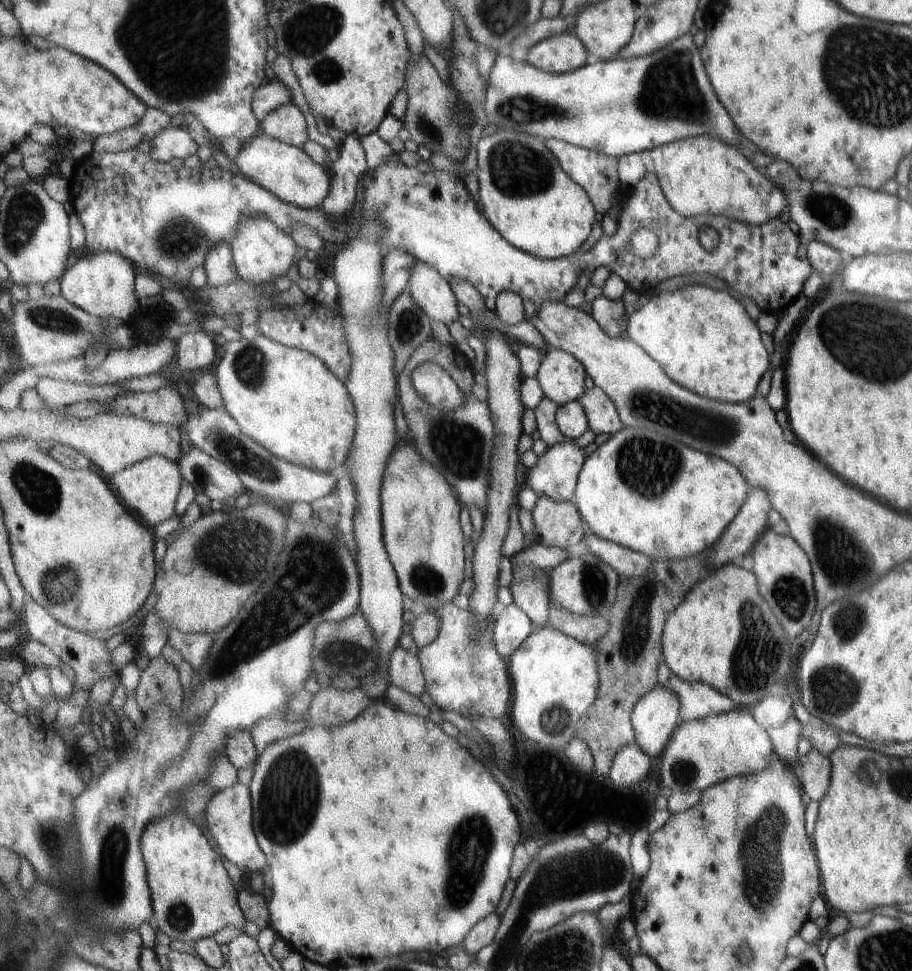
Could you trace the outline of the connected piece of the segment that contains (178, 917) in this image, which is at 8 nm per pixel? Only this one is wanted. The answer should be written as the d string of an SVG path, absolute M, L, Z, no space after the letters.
M180 810L172 818L152 822L144 836L144 856L148 858L157 924L174 940L192 945L228 926L246 928L248 919L240 908L239 892L224 866L223 855L186 812Z

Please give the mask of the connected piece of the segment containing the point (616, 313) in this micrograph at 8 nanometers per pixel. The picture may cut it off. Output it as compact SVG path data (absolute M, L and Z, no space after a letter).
M603 294L593 302L591 313L595 315L596 320L604 327L604 330L607 330L614 338L619 339L620 336L624 336L622 320L628 313L624 301L614 300Z

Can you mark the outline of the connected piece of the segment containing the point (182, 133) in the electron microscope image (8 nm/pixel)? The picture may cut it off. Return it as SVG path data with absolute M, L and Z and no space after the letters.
M185 126L164 128L150 143L150 154L156 162L160 160L168 163L174 158L186 160L188 156L198 154L198 144L190 136L190 129Z

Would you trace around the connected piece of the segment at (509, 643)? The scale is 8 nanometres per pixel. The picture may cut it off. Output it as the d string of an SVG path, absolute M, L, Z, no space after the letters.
M513 602L501 608L495 620L495 643L499 653L510 660L535 631L535 622L518 604Z

